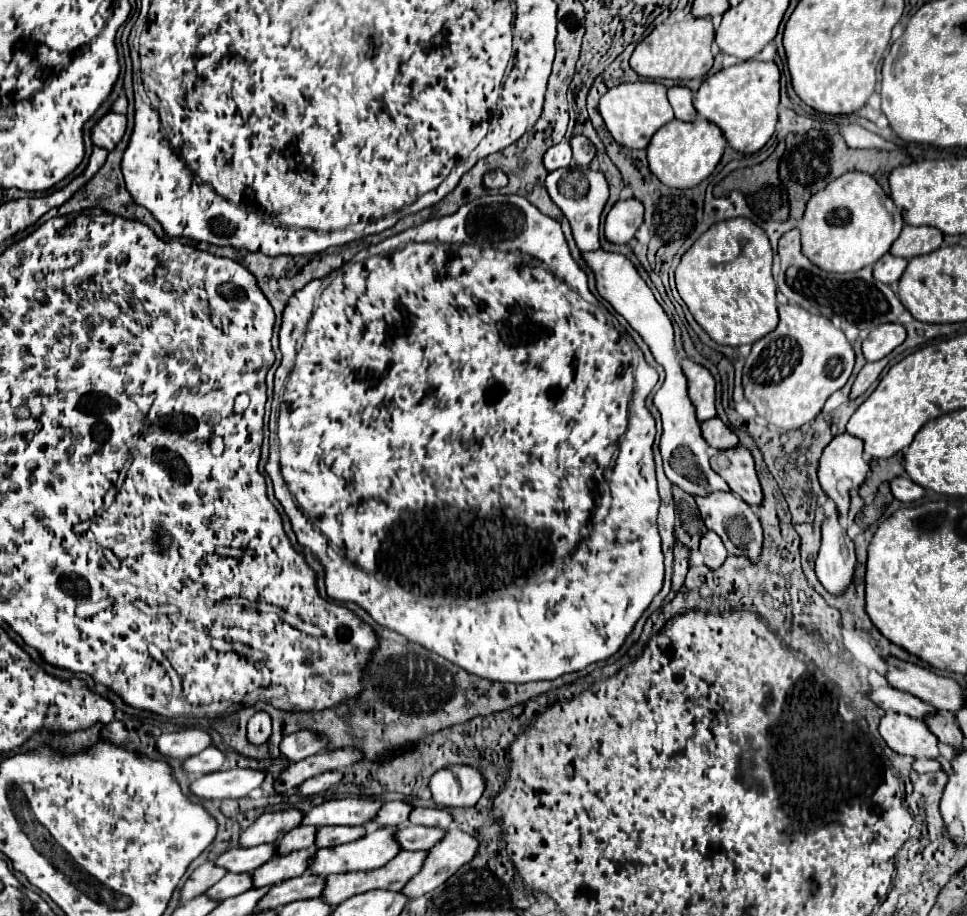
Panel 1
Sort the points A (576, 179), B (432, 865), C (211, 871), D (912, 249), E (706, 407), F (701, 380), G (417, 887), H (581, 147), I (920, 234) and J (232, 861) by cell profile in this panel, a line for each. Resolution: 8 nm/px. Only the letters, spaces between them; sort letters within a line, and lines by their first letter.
A
B G
C
D I
E F
H
J

